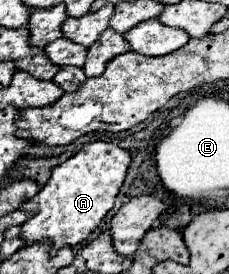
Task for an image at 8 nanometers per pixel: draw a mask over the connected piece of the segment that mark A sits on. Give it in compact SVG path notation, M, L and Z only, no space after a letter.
M102 140L86 144L72 158L52 168L52 176L46 186L20 206L24 212L36 212L20 226L20 238L26 244L48 240L52 242L52 254L64 246L80 244L112 210L128 166L130 154L118 144Z

